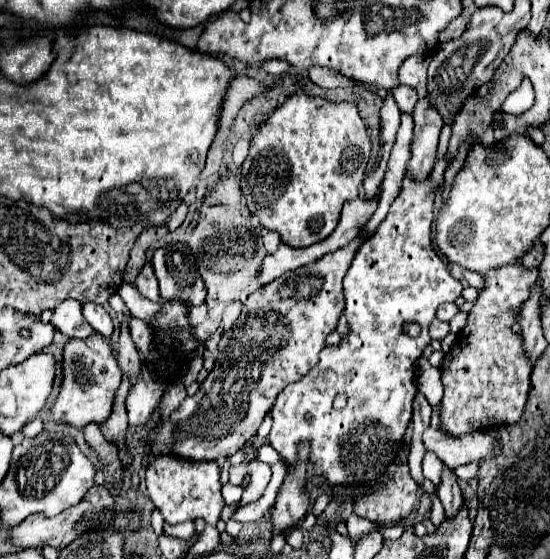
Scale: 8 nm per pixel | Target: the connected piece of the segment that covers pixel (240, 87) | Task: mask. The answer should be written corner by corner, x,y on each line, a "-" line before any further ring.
237,77
231,83
231,89
227,91
225,99
223,99
223,109
221,109
221,117
219,117
219,131
231,129
233,119
237,115
237,111
241,109
241,105
251,99
255,93
261,93
265,87
249,77

